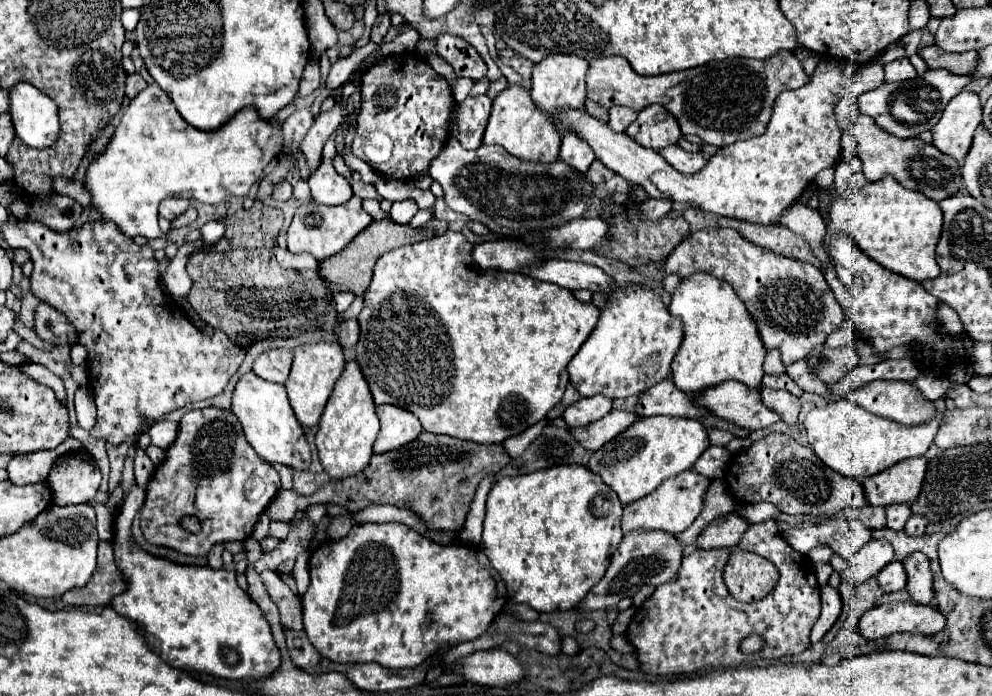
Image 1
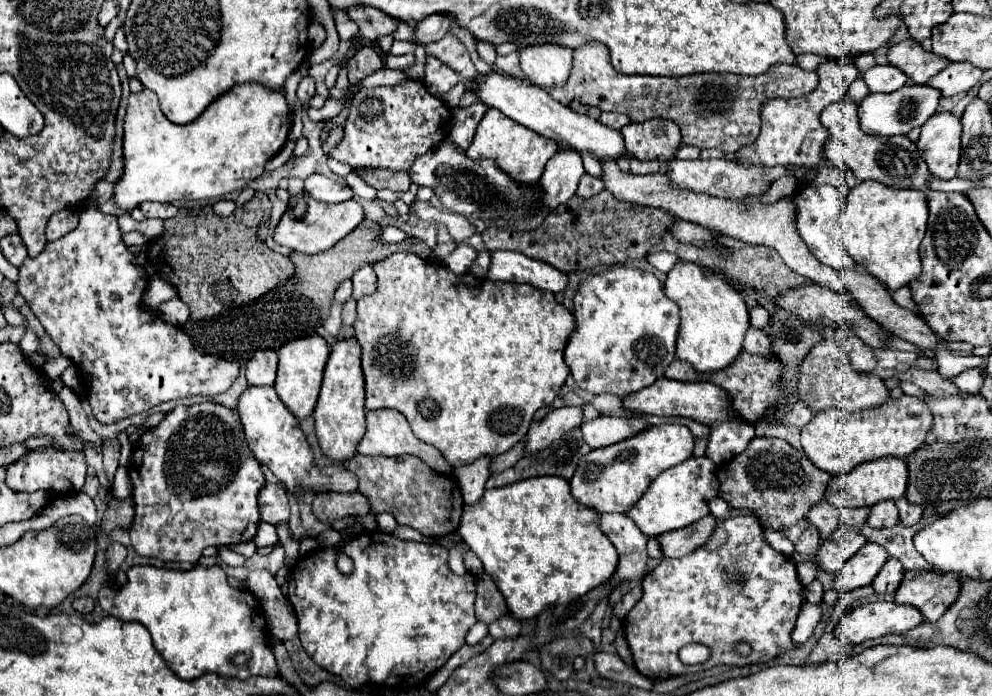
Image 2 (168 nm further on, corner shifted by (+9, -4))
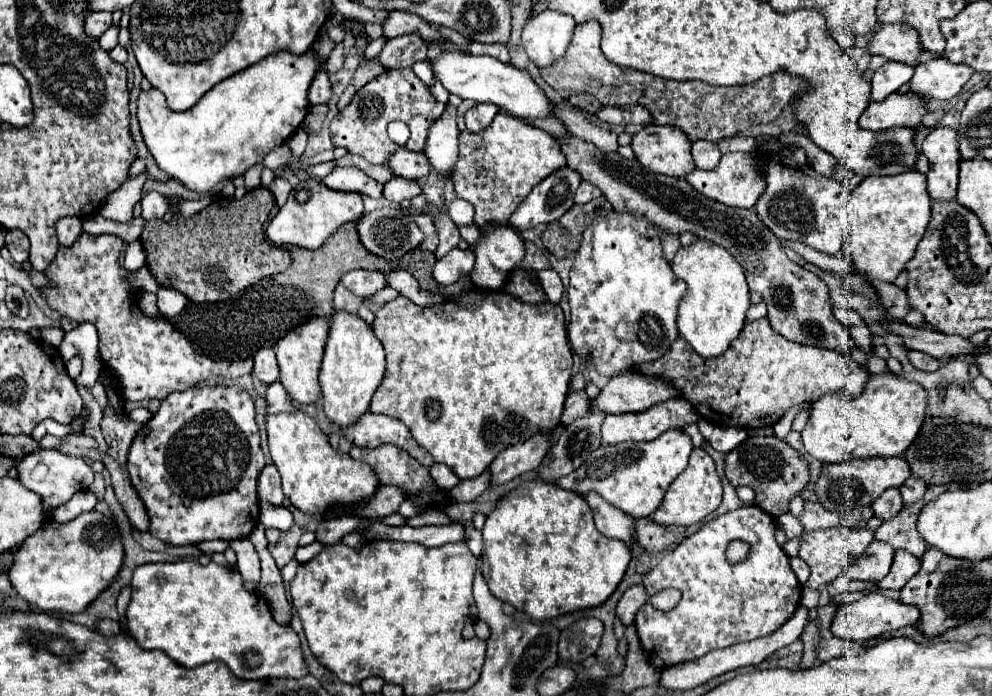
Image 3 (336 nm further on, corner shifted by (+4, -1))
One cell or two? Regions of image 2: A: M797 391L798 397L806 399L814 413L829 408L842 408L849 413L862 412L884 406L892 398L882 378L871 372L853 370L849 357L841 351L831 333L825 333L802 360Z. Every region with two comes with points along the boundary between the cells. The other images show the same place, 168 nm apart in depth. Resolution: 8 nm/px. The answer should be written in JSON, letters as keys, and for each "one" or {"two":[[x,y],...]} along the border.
{"A":"one"}

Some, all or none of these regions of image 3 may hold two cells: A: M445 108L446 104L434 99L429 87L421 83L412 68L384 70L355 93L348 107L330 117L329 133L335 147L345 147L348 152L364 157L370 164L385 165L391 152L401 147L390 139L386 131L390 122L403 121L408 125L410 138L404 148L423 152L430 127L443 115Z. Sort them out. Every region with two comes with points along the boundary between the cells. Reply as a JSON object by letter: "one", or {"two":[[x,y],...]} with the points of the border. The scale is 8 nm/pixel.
{"A":"one"}

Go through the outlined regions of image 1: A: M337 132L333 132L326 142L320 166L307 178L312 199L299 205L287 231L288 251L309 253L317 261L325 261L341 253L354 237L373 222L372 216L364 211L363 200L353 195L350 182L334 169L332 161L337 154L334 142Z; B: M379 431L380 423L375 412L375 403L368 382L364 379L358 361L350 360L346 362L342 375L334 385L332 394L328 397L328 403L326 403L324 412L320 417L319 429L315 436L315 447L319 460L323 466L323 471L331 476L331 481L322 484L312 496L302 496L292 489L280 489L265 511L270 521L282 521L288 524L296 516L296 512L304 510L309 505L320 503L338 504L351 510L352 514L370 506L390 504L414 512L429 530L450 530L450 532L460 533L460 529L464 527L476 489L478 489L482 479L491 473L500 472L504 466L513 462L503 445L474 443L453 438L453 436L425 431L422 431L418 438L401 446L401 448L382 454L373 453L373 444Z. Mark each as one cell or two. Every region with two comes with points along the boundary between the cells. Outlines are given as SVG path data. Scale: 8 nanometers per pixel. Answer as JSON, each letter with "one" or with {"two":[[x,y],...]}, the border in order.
{"A":{"two":[[353,195],[339,205],[318,203],[312,199]]},"B":{"two":[[373,453],[365,467],[354,475],[331,479]]}}

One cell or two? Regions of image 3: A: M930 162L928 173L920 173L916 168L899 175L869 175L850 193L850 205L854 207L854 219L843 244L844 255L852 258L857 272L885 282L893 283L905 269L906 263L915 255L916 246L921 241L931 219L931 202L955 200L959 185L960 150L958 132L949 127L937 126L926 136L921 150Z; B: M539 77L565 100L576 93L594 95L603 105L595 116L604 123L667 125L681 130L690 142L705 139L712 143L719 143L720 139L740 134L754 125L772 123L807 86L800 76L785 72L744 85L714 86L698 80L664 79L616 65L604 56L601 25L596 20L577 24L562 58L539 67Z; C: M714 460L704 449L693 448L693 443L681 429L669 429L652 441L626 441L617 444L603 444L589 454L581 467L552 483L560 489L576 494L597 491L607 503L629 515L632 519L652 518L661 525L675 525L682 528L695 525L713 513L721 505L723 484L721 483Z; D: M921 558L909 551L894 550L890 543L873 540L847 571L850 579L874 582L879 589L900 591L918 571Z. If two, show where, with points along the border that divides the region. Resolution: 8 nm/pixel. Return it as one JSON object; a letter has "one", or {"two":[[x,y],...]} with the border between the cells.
{"A":{"two":[[925,174],[927,194],[931,201]]},"B":{"two":[[603,106],[642,104],[652,115],[652,122]]},"C":{"two":[[693,448],[689,454],[686,466],[666,488],[661,503],[651,517]]},"D":{"two":[[895,550],[889,570],[877,583]]}}

